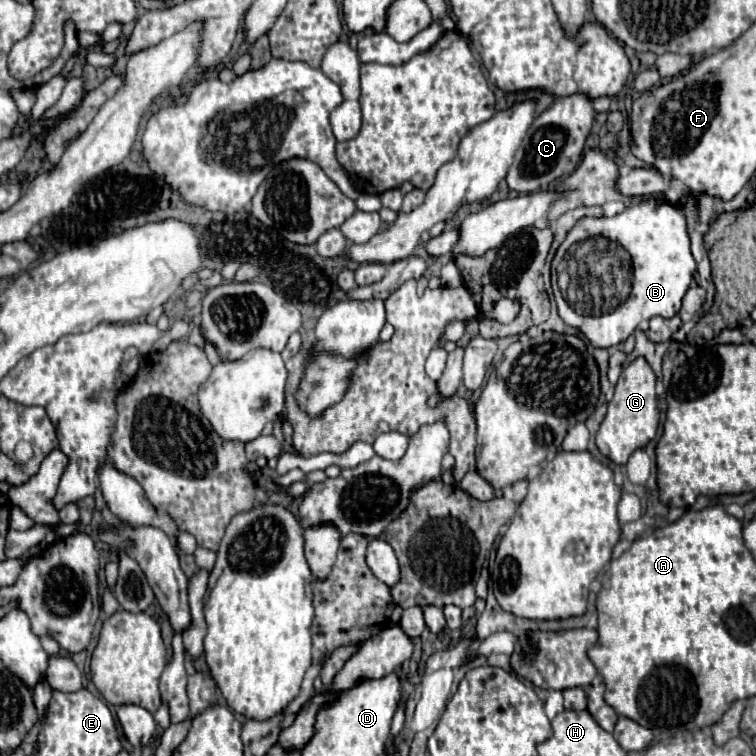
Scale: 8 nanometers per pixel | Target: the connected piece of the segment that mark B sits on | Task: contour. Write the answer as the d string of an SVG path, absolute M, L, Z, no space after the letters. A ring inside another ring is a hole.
M642 200L638 204L630 204L624 212L616 216L600 216L600 218L580 218L574 228L568 232L566 240L560 244L551 265L551 284L557 310L562 320L578 328L596 348L610 348L618 342L624 342L642 320L650 320L652 316L664 316L670 318L678 314L680 302L692 284L692 274L696 270L696 262L690 254L690 238L686 232L686 218L684 212L664 200ZM588 236L606 236L618 244L622 244L628 254L632 256L634 264L634 282L630 296L608 316L578 316L575 310L570 308L568 302L564 302L562 293L557 284L556 266L562 260L564 252L578 240L584 240Z

